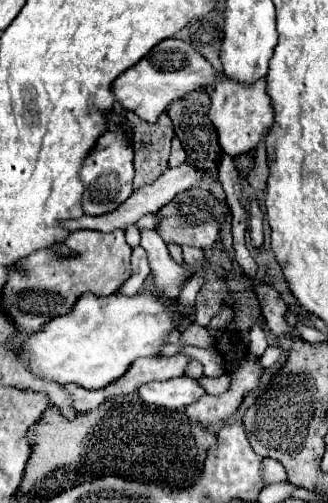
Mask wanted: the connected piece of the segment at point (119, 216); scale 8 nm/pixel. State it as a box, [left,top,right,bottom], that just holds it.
[63,163,205,233]

